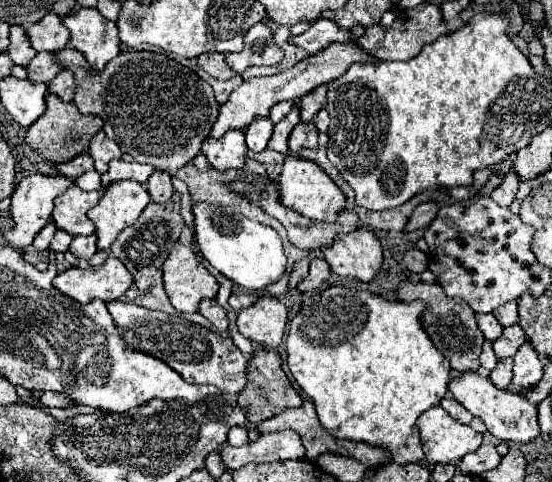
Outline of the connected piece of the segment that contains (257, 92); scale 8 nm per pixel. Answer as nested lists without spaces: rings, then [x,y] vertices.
[[[353,41],[331,43],[329,47],[319,51],[317,55],[309,55],[303,61],[299,61],[289,71],[271,75],[271,77],[253,77],[253,79],[245,81],[245,85],[237,87],[235,93],[231,93],[229,99],[221,105],[215,125],[219,125],[219,121],[253,121],[255,117],[267,117],[269,109],[275,103],[289,101],[289,99],[297,101],[303,95],[311,93],[315,87],[329,83],[333,79],[339,79],[353,63],[367,63],[367,61],[377,61],[377,59],[373,55],[369,55],[365,49],[361,49],[359,45],[355,45]]]

